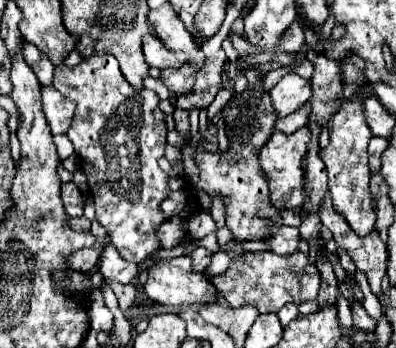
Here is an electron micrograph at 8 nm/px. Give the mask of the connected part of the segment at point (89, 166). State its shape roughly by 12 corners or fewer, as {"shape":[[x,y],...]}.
{"shape":[[110,54],[60,64],[96,220],[140,264],[170,194],[168,130]]}

